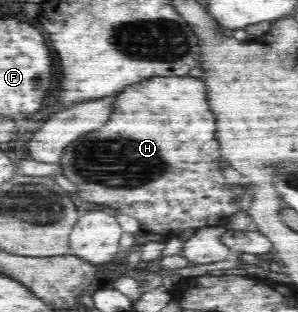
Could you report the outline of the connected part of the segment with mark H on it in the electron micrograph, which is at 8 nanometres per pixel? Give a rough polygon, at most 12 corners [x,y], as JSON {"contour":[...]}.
{"contour":[[203,79],[117,93],[64,148],[78,199],[169,238],[240,208]]}

